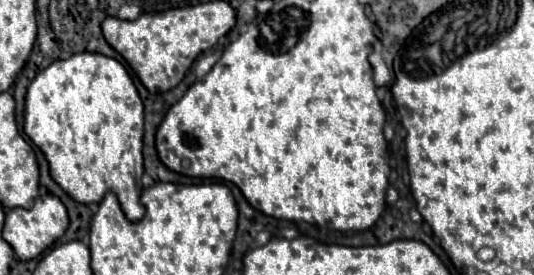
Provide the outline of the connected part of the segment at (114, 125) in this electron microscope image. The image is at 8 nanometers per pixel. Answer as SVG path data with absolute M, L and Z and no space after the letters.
M79 53L79 55L71 55L67 61L55 61L51 63L47 69L43 69L29 85L27 89L27 95L25 95L25 121L23 121L23 131L25 135L43 151L47 163L49 163L49 173L53 177L53 181L71 197L75 199L77 203L83 203L83 205L91 205L91 203L99 203L103 199L103 195L107 191L113 191L121 203L121 209L125 213L125 217L129 221L141 221L145 209L143 205L139 203L139 195L141 195L141 177L143 177L143 155L141 155L141 149L143 149L143 103L139 99L139 93L127 73L127 69L115 61L115 59L109 59L105 55L97 55L97 53Z

